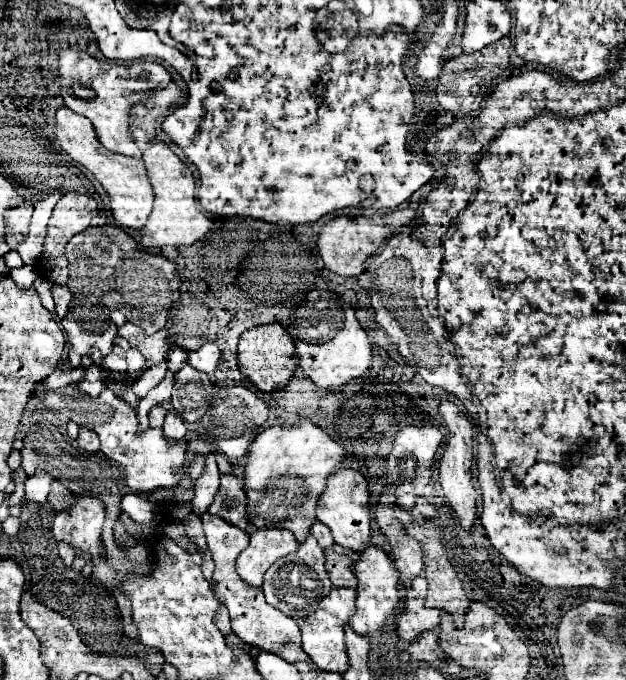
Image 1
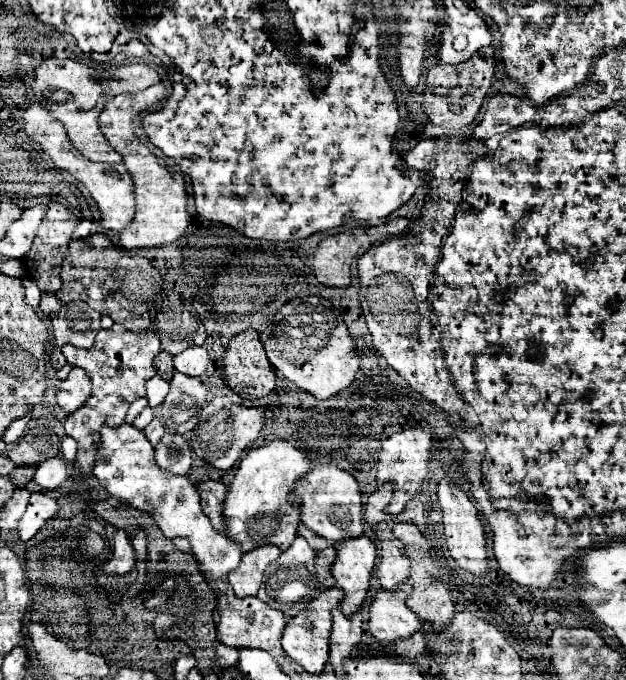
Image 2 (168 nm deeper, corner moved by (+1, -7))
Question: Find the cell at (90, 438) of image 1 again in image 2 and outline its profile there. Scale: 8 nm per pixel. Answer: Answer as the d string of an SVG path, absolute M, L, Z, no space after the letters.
M113 325L107 331L97 331L95 345L89 349L81 349L75 345L63 345L61 353L65 355L67 363L73 367L85 369L87 377L91 379L91 397L85 401L83 407L69 413L65 419L65 433L73 437L79 445L77 457L73 465L83 471L93 471L93 461L97 449L101 447L101 427L119 427L125 421L127 409L133 401L145 397L145 383L157 375L153 367L155 355L161 351L161 343L157 333L151 329L133 333L127 331L123 325Z

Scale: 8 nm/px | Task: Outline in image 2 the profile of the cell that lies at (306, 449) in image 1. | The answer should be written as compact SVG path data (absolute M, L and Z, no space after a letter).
M277 439L265 447L247 451L223 501L225 535L237 541L243 553L269 543L285 551L297 537L299 507L289 503L289 495L293 493L293 485L301 475L305 475L305 471L311 471L307 453L291 447L287 441Z

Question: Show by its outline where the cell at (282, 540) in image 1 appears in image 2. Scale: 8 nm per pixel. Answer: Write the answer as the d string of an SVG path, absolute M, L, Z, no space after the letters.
M259 547L255 551L245 553L239 567L227 575L235 595L237 597L257 595L263 579L263 571L273 559L277 559L277 555L281 555L281 549L277 547Z

